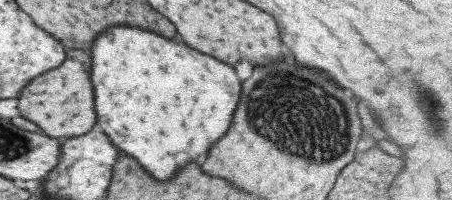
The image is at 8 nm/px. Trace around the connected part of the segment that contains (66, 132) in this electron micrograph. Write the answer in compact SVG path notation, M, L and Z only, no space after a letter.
M68 51L66 61L38 79L34 79L26 89L20 91L18 107L22 117L36 123L48 137L78 137L92 129L96 123L94 115L94 87L90 81L92 59L82 51Z

